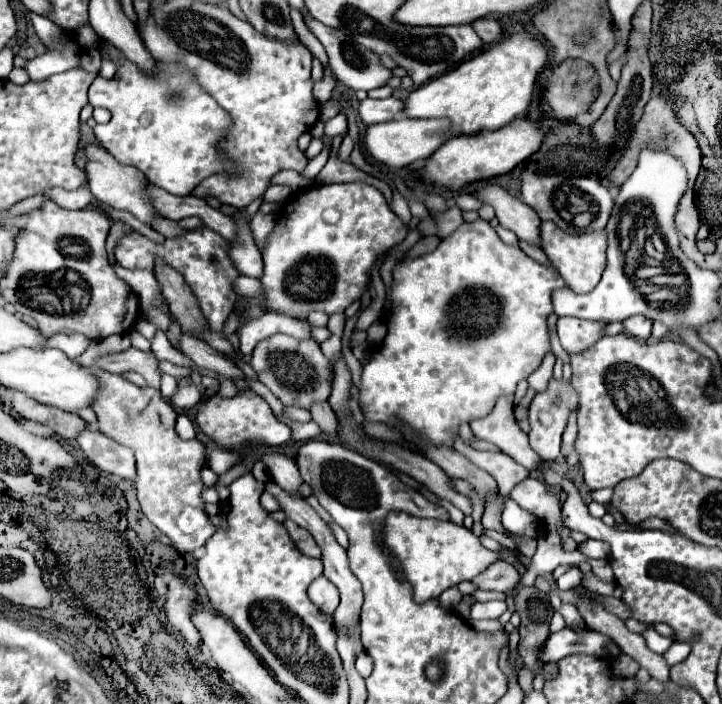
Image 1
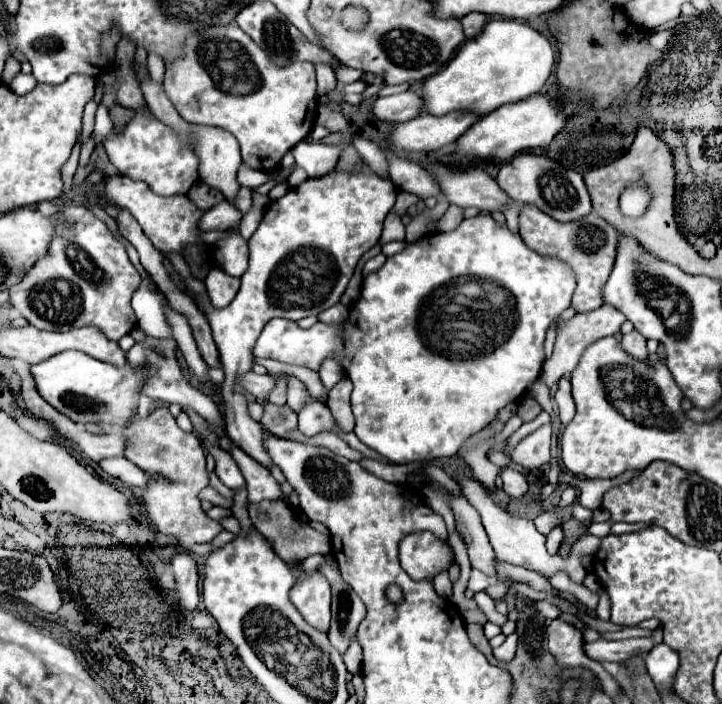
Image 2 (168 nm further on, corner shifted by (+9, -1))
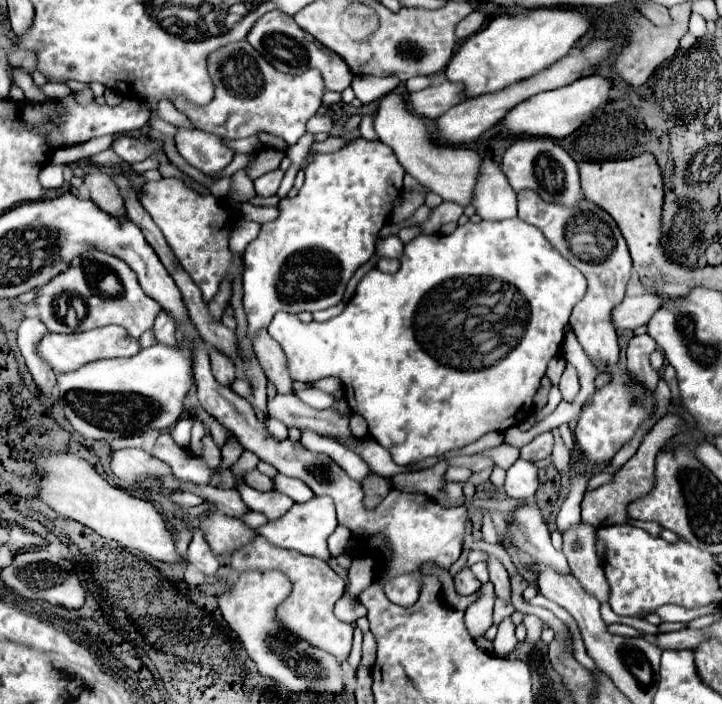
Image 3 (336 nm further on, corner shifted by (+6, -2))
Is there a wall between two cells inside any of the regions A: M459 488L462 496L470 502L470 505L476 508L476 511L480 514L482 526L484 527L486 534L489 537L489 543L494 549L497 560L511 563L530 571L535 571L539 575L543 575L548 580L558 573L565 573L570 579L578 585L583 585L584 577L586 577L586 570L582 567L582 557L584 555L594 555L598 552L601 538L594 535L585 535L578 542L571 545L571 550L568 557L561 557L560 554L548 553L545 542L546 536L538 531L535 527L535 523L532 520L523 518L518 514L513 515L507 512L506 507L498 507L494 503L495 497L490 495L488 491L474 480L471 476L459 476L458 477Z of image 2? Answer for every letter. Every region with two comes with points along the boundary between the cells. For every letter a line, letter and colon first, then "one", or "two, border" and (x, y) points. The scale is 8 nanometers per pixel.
A: one

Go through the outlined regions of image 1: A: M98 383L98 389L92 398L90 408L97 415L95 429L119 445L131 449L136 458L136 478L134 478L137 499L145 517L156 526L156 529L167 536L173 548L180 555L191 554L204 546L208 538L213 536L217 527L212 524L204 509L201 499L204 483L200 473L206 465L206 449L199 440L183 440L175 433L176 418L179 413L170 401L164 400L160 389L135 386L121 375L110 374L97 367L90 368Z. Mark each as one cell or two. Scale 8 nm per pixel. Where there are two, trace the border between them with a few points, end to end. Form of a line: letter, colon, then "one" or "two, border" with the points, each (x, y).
A: one

